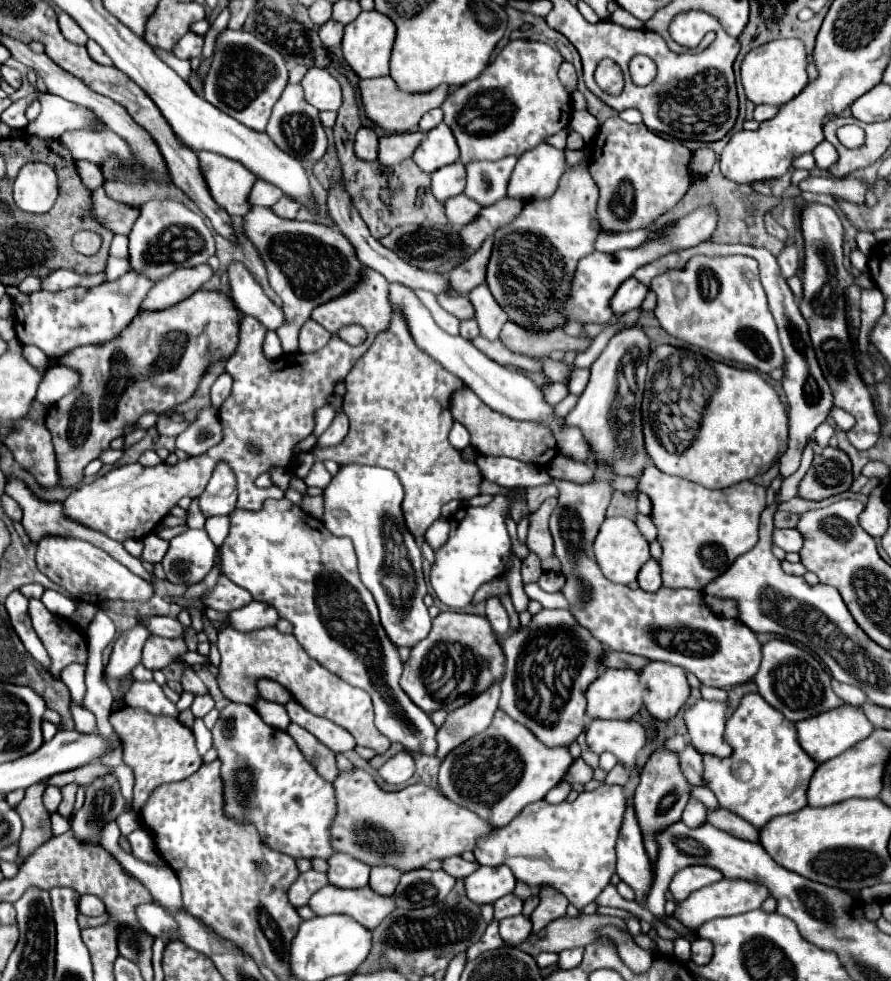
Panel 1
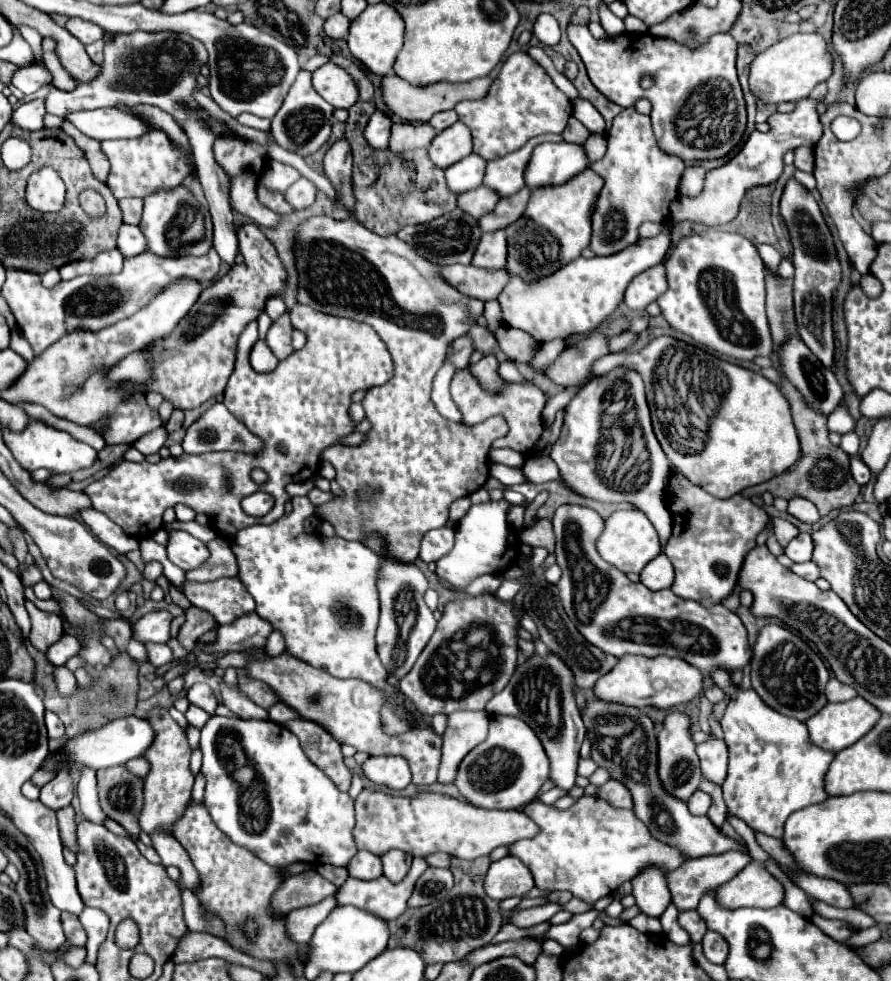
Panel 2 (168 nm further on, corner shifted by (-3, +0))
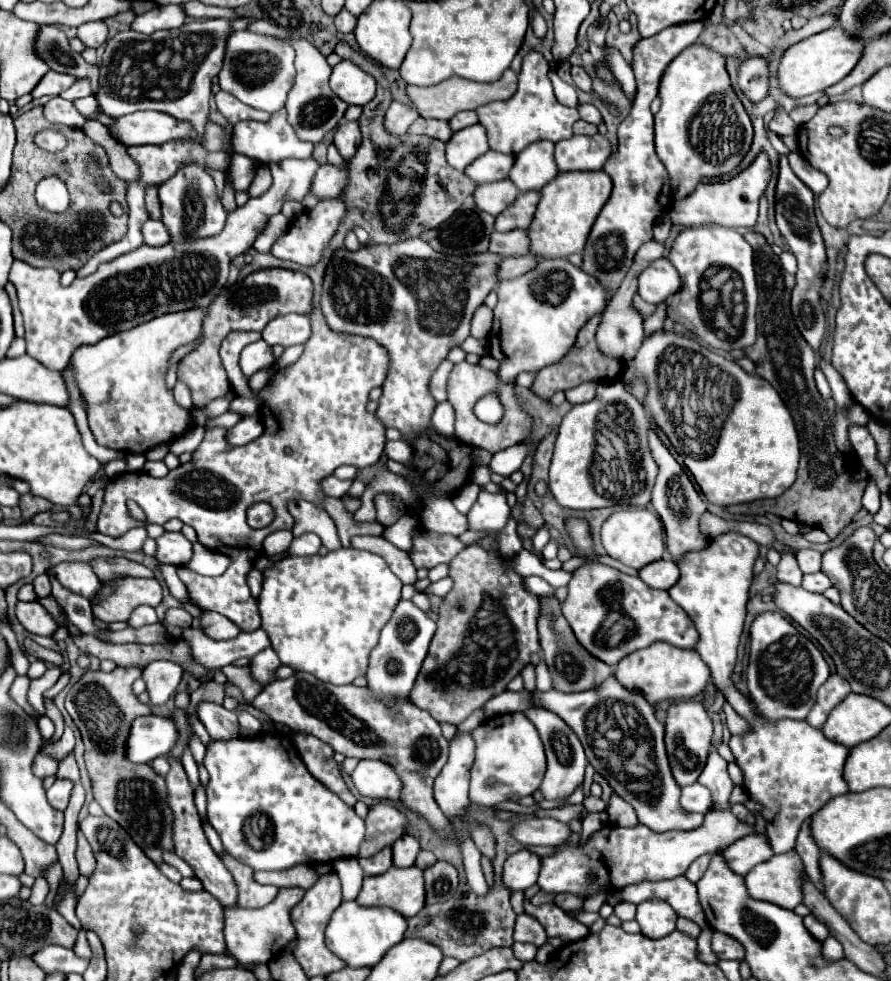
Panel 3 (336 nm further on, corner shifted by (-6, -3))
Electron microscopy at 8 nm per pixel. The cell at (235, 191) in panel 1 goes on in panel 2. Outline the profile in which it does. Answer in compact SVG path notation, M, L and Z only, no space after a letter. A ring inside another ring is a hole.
M218 137L214 143L214 159L230 177L230 207L240 215L250 217L256 225L266 225L266 227L276 225L280 215L276 215L268 207L264 207L256 195L256 185L260 179L262 163L268 161L266 149L262 145L258 145L256 141L250 141L250 145L248 145L248 141L244 141L244 139L240 141L238 137Z

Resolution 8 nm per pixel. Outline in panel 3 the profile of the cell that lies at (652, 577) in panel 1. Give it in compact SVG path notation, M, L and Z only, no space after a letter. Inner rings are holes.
M655 560L647 564L645 568L639 570L639 578L649 584L651 588L661 588L661 586L673 586L679 580L679 566L673 560Z

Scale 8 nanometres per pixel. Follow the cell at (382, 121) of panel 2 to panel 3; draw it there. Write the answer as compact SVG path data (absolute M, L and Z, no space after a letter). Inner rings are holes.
M393 102L385 116L385 130L401 136L415 122L415 118L419 118L419 112L415 112L413 106L403 104L403 102Z

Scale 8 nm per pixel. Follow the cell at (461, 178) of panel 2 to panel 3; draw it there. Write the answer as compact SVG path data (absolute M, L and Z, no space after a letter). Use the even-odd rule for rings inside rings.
M489 150L485 156L479 156L479 160L475 160L465 174L471 176L471 180L485 184L485 182L497 182L509 176L509 170L513 168L515 156L507 156L495 150Z

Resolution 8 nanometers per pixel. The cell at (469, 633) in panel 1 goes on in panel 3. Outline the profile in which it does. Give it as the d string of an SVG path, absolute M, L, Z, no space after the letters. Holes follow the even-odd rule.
M479 544L467 546L449 562L449 578L453 580L453 588L439 606L437 630L411 692L411 702L415 702L417 708L429 712L437 722L461 724L489 698L501 694L507 684L531 662L531 654L541 650L537 634L541 604L535 594L525 590L523 576L505 566L501 554L491 552Z

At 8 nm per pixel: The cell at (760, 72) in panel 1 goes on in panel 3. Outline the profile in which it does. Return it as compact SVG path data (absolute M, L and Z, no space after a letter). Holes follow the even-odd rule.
M833 26L815 36L809 36L785 50L779 62L781 88L789 96L807 96L813 92L823 92L825 88L843 80L855 68L855 64L863 56L863 48L865 48L865 42L859 40L857 36L851 36L841 26Z

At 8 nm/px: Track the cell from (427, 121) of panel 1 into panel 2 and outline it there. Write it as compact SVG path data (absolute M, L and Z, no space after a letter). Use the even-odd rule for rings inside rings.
M440 111L440 113L436 113L428 123L430 123L436 131L444 131L446 127L454 125L456 121L458 121L458 115L456 115L454 111Z

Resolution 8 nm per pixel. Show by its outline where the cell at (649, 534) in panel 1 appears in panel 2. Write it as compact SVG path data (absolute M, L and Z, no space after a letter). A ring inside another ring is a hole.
M534 456L525 461L522 467L529 482L540 484L556 480L561 486L570 490L560 476L556 463L549 456Z

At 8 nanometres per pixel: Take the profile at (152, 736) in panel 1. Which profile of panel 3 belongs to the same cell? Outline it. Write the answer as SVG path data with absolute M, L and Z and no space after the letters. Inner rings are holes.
M167 756L171 762L171 770L165 776L167 780L167 788L169 788L169 806L175 812L175 824L173 824L173 840L175 840L175 852L179 858L183 858L195 872L195 876L203 882L205 890L211 892L221 904L223 908L233 908L237 904L237 884L231 876L231 872L225 868L225 864L221 862L221 858L213 852L213 848L209 846L209 840L205 838L205 832L201 828L201 820L199 814L195 810L195 802L193 802L193 790L189 786L187 774L181 766L179 760Z

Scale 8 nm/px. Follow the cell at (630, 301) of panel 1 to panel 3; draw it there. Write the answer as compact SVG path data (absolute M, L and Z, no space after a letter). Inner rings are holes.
M659 258L653 260L643 274L639 274L639 296L645 302L661 304L667 296L671 296L671 292L679 290L679 284L679 274L669 258Z

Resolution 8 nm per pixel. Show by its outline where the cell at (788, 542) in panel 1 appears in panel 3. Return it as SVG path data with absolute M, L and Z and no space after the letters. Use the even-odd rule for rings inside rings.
M807 548L807 550L799 550L797 552L797 562L803 574L815 574L821 570L821 554Z

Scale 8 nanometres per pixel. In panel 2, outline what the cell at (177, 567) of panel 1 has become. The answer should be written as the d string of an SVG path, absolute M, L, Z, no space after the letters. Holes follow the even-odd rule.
M172 531L166 549L168 549L168 559L184 571L202 567L210 557L208 545L186 531Z

